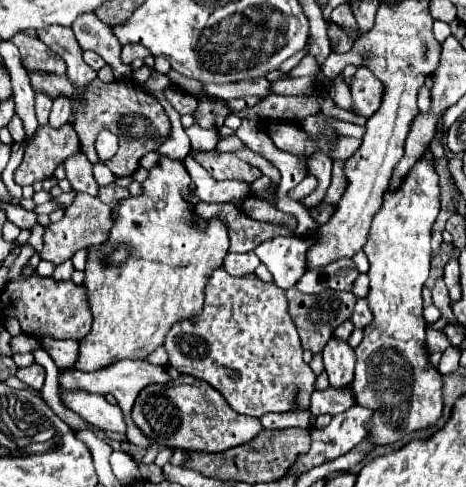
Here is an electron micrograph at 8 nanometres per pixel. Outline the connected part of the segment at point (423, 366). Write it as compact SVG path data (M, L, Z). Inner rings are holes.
M427 153L415 163L409 175L403 179L397 191L387 191L383 195L383 205L373 217L367 243L363 247L369 259L369 309L373 321L363 329L365 337L355 349L355 381L353 391L357 405L375 409L371 417L371 427L367 427L367 439L375 445L393 445L405 435L427 429L439 421L443 415L443 377L429 363L429 351L425 347L425 327L423 317L423 299L421 289L429 277L429 259L431 259L431 225L439 215L439 177L433 169L433 157Z

